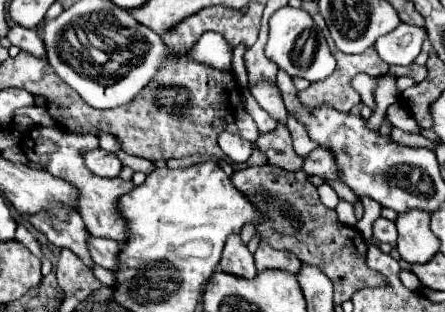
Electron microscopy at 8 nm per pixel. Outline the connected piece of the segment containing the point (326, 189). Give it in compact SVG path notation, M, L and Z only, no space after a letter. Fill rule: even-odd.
M328 183L320 185L320 187L318 187L318 193L320 193L320 201L322 201L328 209L334 209L334 207L338 205L338 201L340 201L340 197L336 195L336 191L334 191Z

